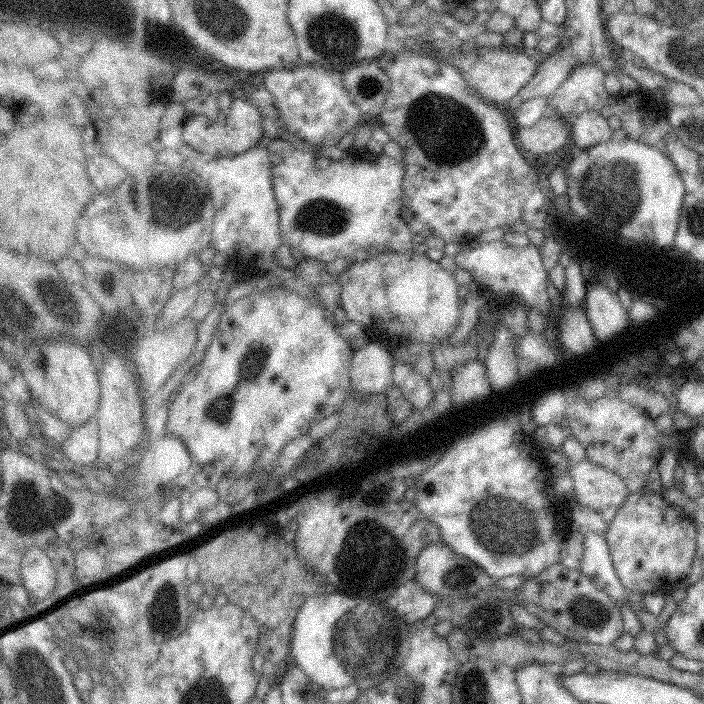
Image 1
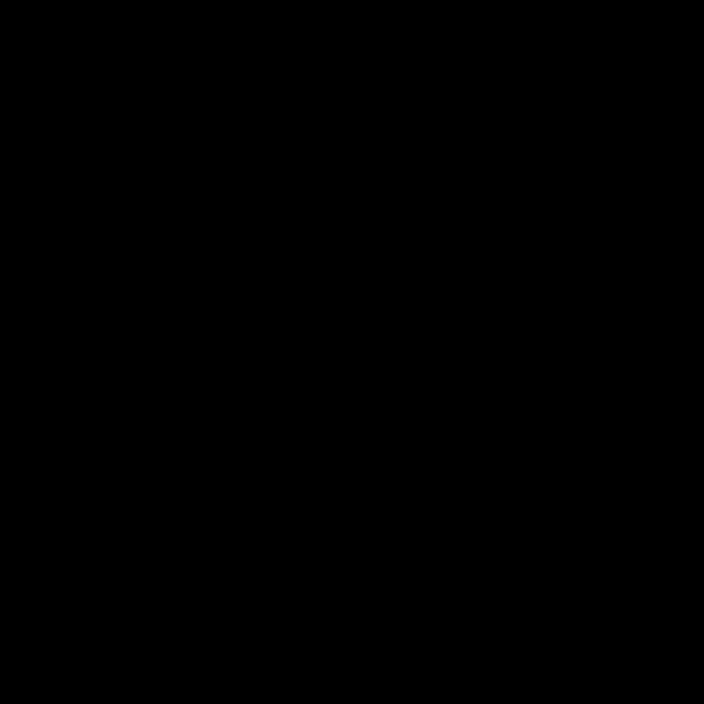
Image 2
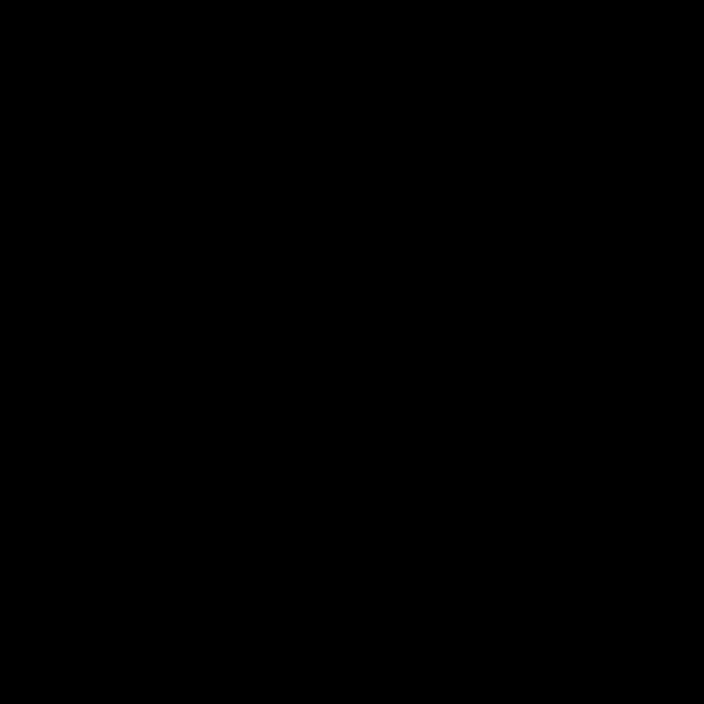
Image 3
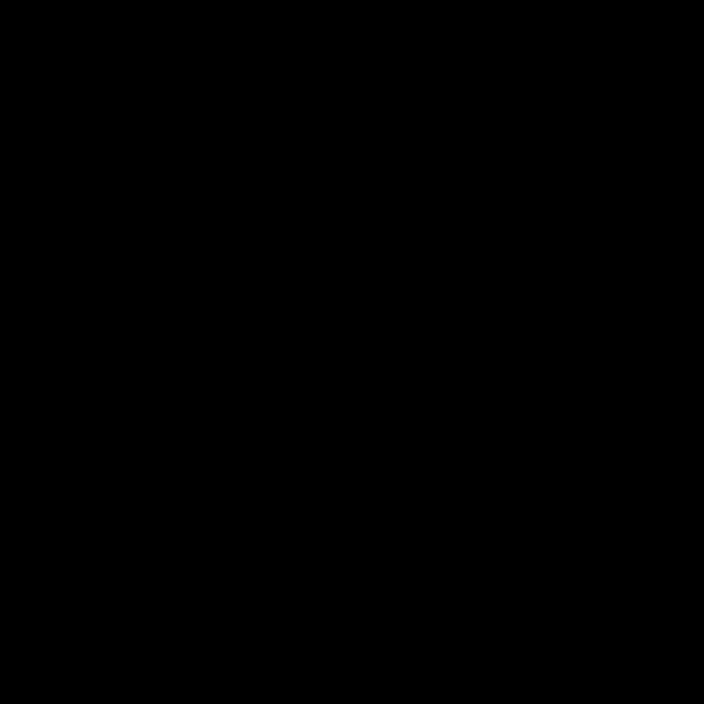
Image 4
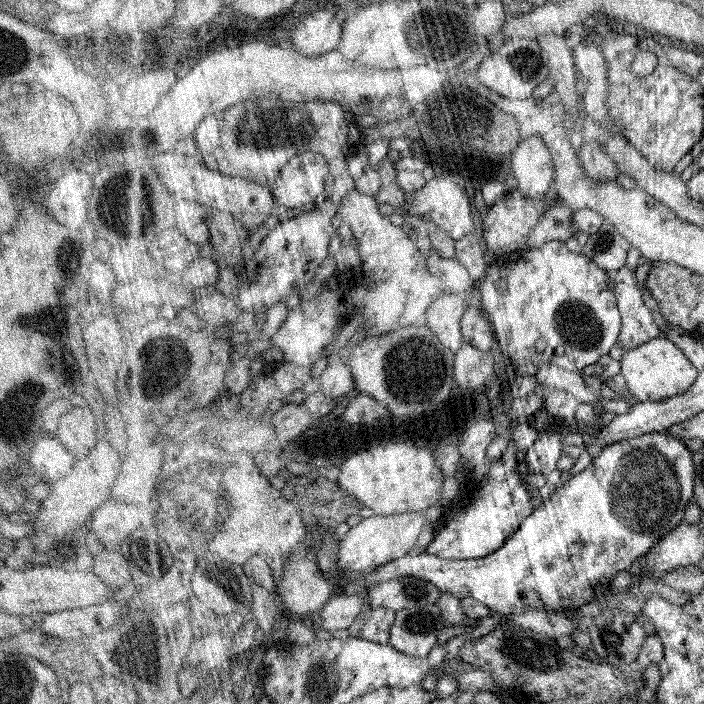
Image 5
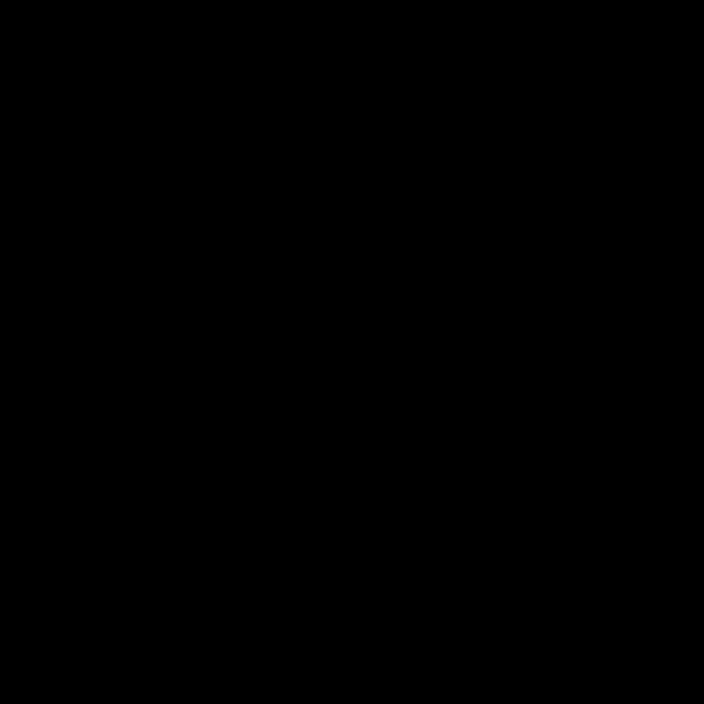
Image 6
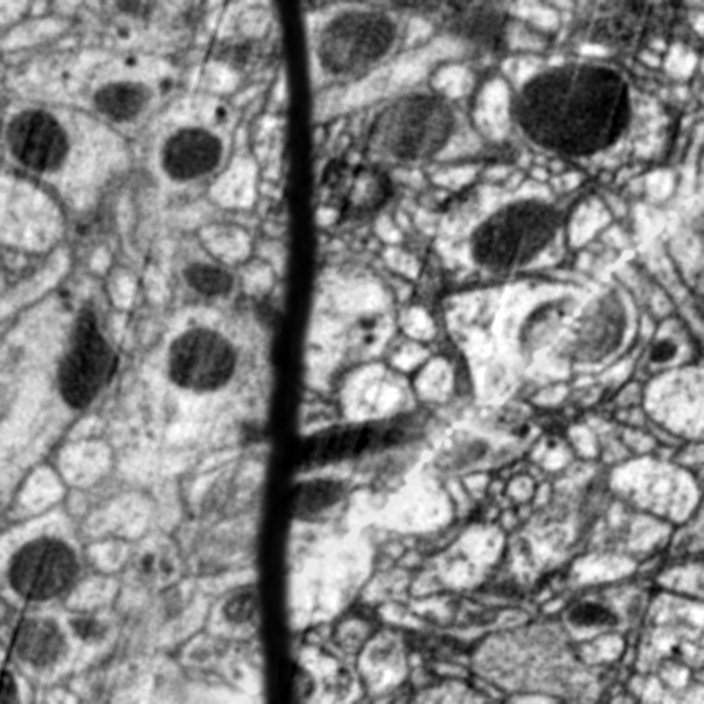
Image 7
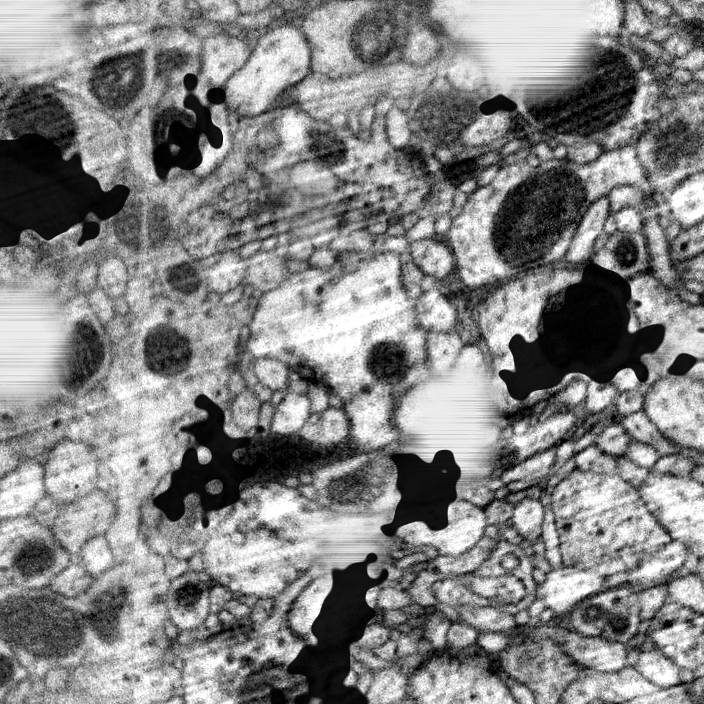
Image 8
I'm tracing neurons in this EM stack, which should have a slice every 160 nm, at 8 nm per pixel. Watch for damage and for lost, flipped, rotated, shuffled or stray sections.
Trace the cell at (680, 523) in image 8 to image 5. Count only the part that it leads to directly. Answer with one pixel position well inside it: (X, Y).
(634, 489)

